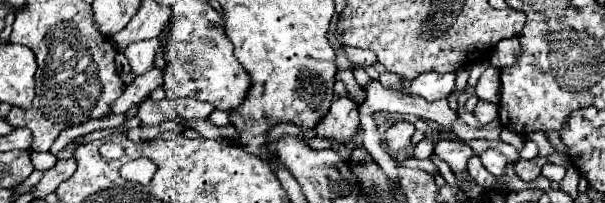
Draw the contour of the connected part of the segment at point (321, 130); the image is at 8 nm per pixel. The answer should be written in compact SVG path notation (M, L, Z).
M337 96L329 106L329 112L313 128L317 136L327 136L337 142L347 142L359 128L359 106L347 98Z

